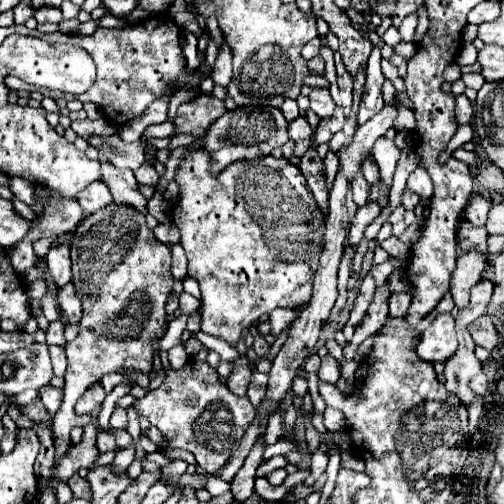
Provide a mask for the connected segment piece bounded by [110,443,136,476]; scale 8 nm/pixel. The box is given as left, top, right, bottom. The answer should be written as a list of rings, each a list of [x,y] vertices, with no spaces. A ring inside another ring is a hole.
[[[133,443],[130,447],[124,448],[124,450],[118,450],[118,454],[114,456],[114,460],[112,460],[112,472],[116,474],[116,476],[120,476],[120,474],[124,474],[126,472],[126,468],[130,466],[130,462],[134,460],[135,455],[135,447],[136,444]]]

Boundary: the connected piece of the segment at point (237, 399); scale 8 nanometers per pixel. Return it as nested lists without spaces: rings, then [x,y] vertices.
[[[190,358],[180,370],[170,368],[162,386],[136,400],[134,408],[168,440],[166,450],[180,448],[192,452],[198,466],[204,470],[220,470],[226,464],[256,416],[256,408],[250,404],[248,396],[228,392],[228,386],[220,382],[218,372],[206,360],[198,358]]]

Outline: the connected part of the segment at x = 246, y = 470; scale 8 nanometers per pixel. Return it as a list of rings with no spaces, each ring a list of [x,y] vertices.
[[[264,422],[264,428],[262,428],[262,436],[258,438],[258,442],[252,448],[252,452],[248,454],[248,458],[244,460],[244,466],[238,470],[238,474],[230,482],[232,492],[234,492],[236,500],[240,500],[240,502],[248,500],[254,492],[254,474],[256,474],[256,468],[260,466],[260,462],[262,462],[262,452],[264,452],[264,440],[262,440],[264,430],[266,430],[266,422]]]

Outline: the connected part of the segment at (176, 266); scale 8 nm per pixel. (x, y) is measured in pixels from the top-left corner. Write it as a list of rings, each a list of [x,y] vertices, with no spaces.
[[[180,244],[172,246],[170,252],[172,252],[172,276],[176,280],[182,280],[186,276],[186,254],[180,248]]]

